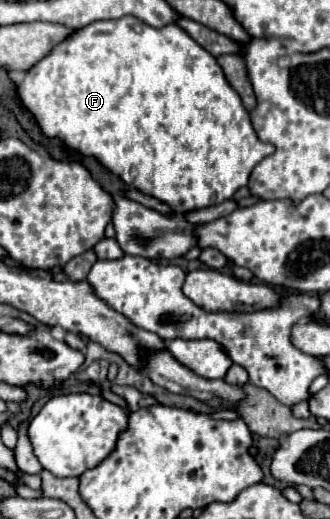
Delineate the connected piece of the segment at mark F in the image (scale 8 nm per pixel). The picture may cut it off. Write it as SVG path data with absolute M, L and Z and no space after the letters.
M121 17L117 21L95 21L95 23L89 23L87 27L81 27L71 37L61 41L45 59L41 59L35 67L31 67L25 73L25 79L19 85L19 97L25 103L25 107L35 115L35 119L37 119L37 123L39 123L39 127L41 127L45 137L59 137L67 147L79 151L81 155L95 157L111 173L119 175L127 185L133 185L141 193L151 195L157 201L169 205L171 211L175 211L175 213L197 211L197 209L219 205L219 203L231 199L237 189L247 185L253 167L263 157L267 157L267 155L271 155L275 151L275 147L271 143L261 143L259 141L259 137L257 137L257 133L255 133L255 129L251 125L249 113L247 113L247 109L241 103L241 97L227 83L227 79L223 75L223 69L217 63L217 59L211 53L207 53L195 39L191 39L191 35L187 31L183 31L177 25L167 25L167 27L155 29L155 27L149 27L147 23L143 23L137 17Z

